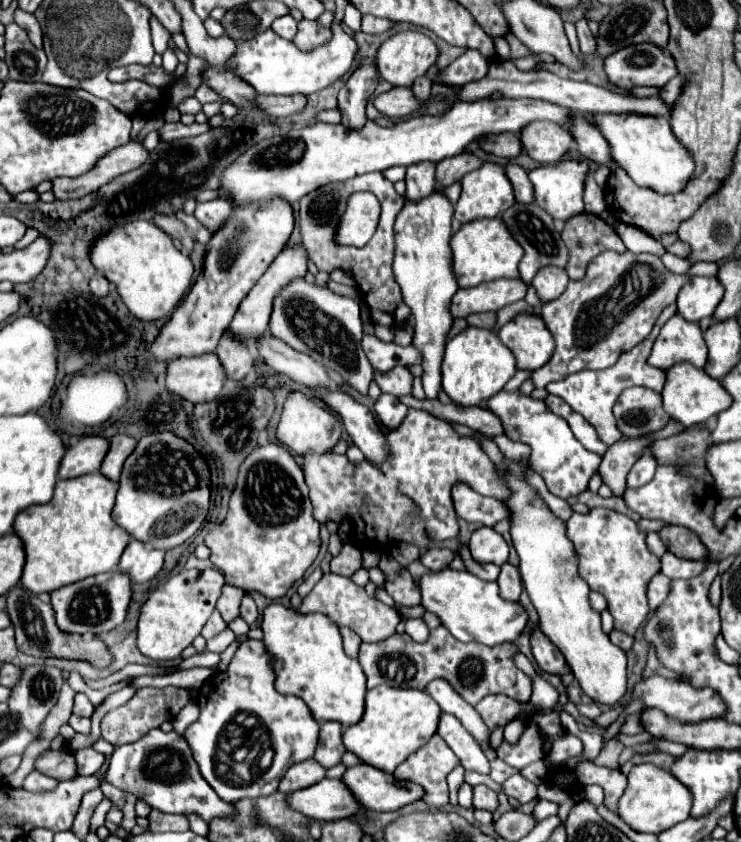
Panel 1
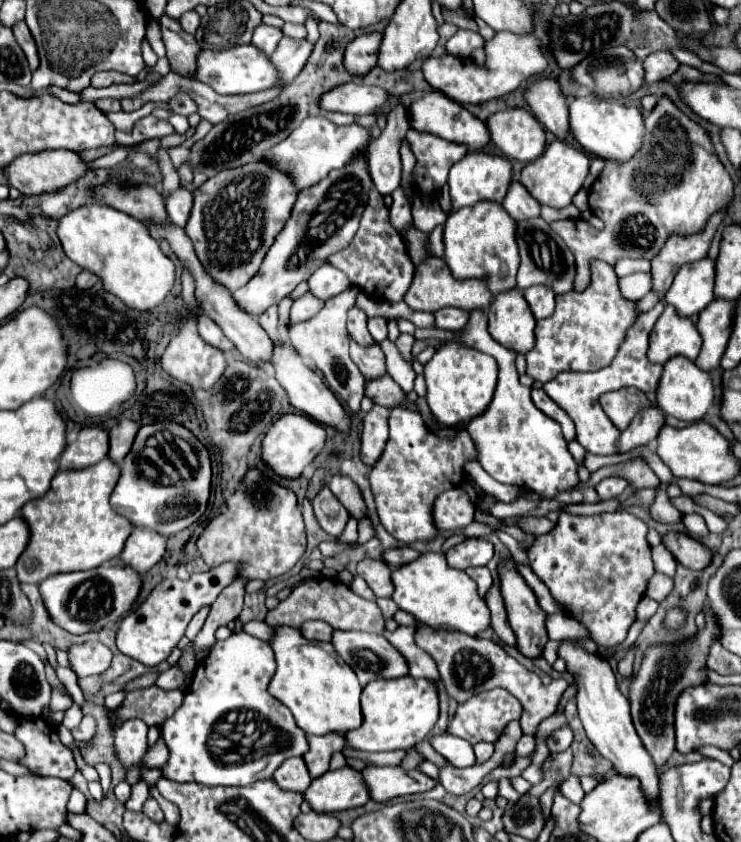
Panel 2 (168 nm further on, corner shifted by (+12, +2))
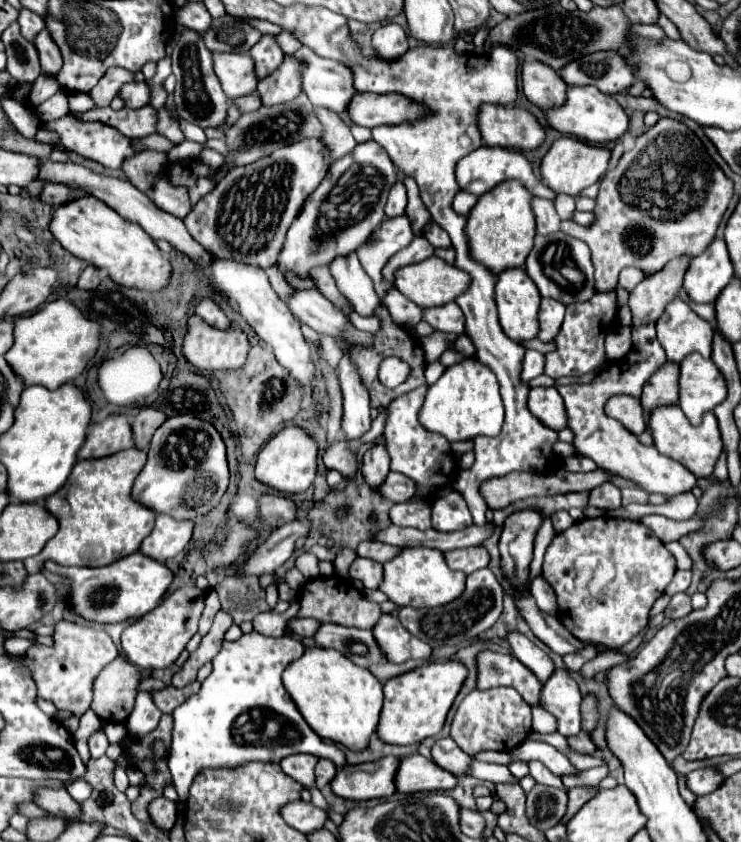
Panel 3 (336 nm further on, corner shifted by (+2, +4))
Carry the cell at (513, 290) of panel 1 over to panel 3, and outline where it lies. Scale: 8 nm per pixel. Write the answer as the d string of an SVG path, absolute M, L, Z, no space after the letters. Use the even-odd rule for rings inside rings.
M438 257L394 271L394 287L416 305L432 303L436 307L450 303L458 293L462 293L462 289L466 289L468 283L468 273L454 269Z

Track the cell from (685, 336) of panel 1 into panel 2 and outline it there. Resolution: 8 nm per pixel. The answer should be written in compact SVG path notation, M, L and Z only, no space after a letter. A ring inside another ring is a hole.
M666 305L650 333L648 361L664 365L674 355L684 355L694 361L700 353L700 347L702 339L694 323L688 317L676 315L676 311Z

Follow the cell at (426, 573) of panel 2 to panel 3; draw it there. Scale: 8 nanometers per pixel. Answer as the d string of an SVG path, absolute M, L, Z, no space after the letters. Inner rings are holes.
M406 547L396 557L386 561L384 577L380 583L380 591L396 603L398 607L438 607L446 605L446 601L454 601L454 597L462 595L466 575L450 569L444 561L444 553L430 547Z

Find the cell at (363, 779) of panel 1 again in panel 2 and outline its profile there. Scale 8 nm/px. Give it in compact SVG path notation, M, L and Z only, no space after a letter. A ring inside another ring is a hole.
M366 767L362 769L364 785L368 787L370 799L376 803L384 803L392 797L412 795L428 791L436 785L434 779L426 777L422 771L404 771L402 767Z

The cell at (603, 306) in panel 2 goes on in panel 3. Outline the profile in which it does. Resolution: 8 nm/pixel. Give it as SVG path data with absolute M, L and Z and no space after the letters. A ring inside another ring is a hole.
M614 291L598 293L590 301L584 301L582 305L568 305L562 329L560 329L558 337L554 339L556 351L546 355L544 373L552 379L560 379L560 377L566 377L566 375L584 375L584 373L590 373L590 371L606 365L604 339L606 339L608 331L612 331L612 329L616 329L616 297L614 297Z

